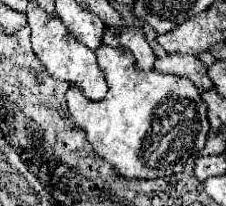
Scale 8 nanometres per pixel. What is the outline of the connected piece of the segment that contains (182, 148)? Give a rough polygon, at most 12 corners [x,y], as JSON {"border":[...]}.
{"border":[[102,45],[108,83],[70,117],[126,179],[180,173],[210,131],[184,77]]}

